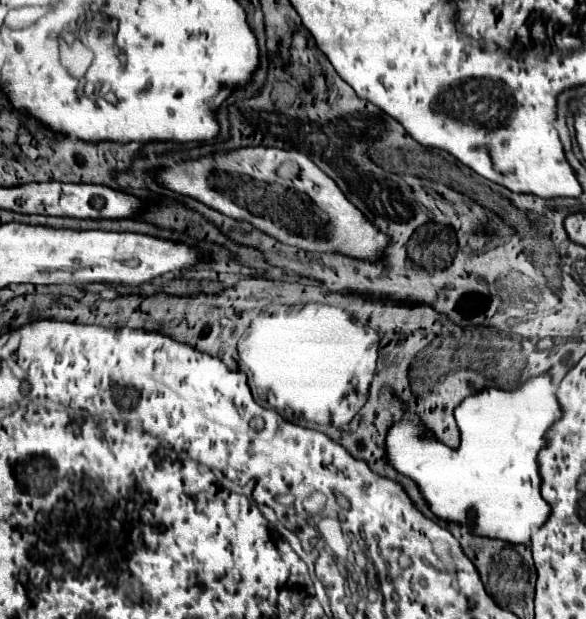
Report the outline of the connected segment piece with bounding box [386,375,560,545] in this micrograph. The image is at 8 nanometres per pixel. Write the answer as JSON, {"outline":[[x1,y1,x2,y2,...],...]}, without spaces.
{"outline":[[538,375,516,391,488,387,466,397,456,407,456,423,462,439,456,451,430,437,418,417,410,413,404,423,390,429,386,457,396,471,410,475,418,483,434,515,450,521,466,521,466,511,476,509,474,533,528,545,532,531,542,527,550,515,550,507,540,497,536,457,546,445,546,431,558,417,560,405,550,375]]}

